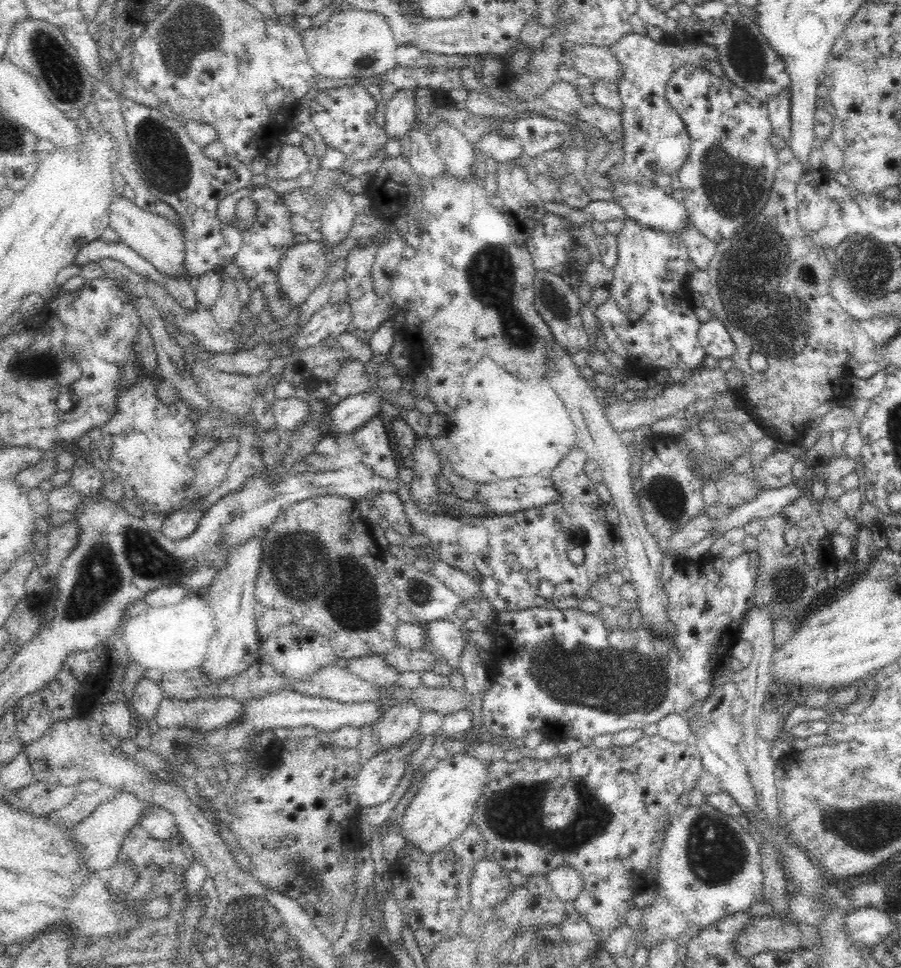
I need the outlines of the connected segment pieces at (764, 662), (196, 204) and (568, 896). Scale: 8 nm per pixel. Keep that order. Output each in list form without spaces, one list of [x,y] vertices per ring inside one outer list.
[[[754,606],[747,612],[744,620],[739,625],[739,638],[747,640],[753,648],[753,657],[748,666],[743,667],[739,671],[729,673],[733,676],[738,688],[742,688],[736,694],[741,702],[747,702],[753,705],[760,705],[762,702],[763,693],[761,689],[766,687],[767,680],[772,672],[772,656],[776,649],[773,639],[774,623],[771,610],[767,606]]]
[[[115,83],[115,87],[142,182],[181,216],[186,275],[197,283],[204,273],[218,265],[233,269],[235,256],[242,246],[242,228],[218,219],[217,204],[228,194],[254,184],[258,168],[220,151],[206,150],[190,138],[181,120],[164,107],[120,84]]]
[[[560,866],[554,870],[550,870],[546,874],[548,885],[552,888],[554,895],[563,903],[571,906],[582,891],[582,875],[578,870]]]

